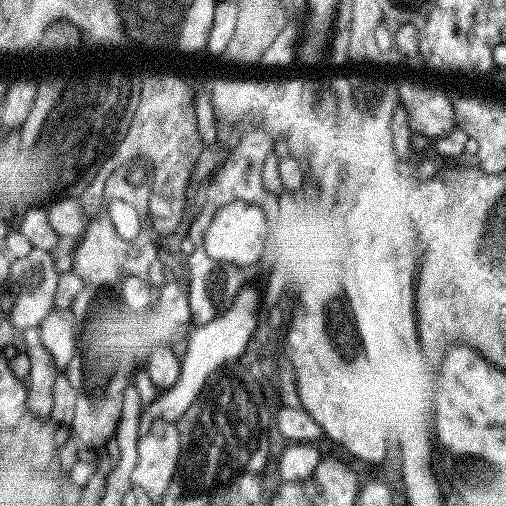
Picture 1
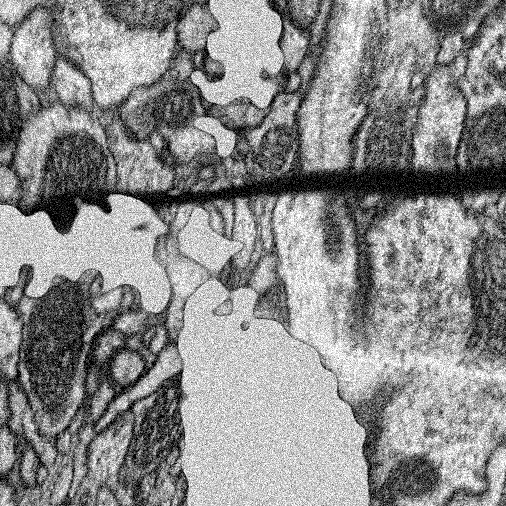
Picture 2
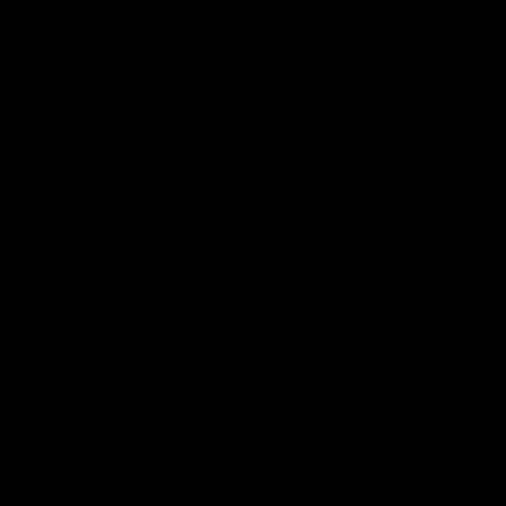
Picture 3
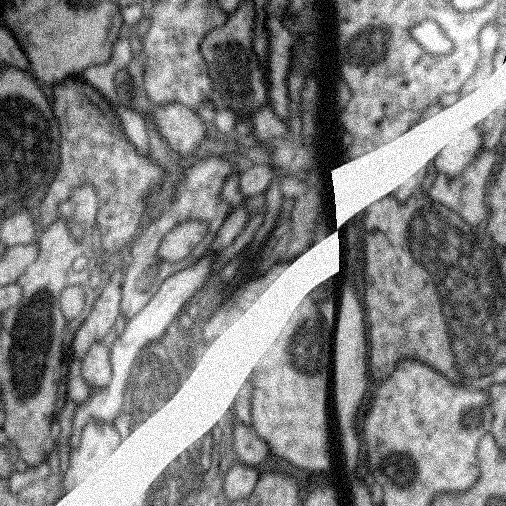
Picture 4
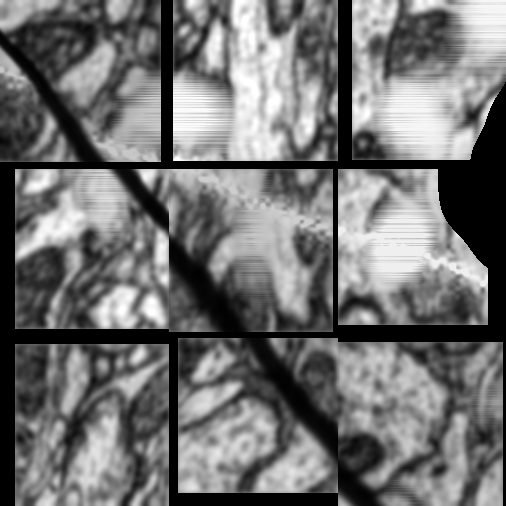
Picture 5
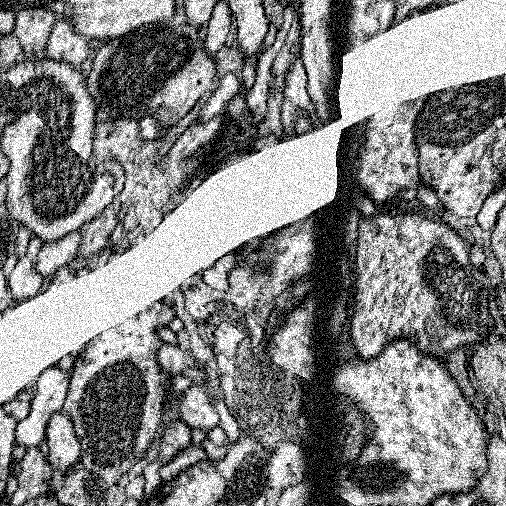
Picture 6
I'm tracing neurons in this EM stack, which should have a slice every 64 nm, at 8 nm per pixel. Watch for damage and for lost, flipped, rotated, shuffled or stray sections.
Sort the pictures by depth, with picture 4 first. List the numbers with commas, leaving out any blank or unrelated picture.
4, 1, 2, 5, 6

